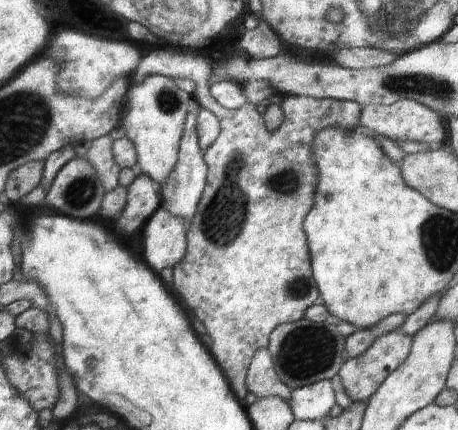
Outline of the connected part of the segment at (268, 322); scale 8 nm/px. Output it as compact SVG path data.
M157 49L144 56L142 62L139 63L138 69L134 70L130 81L139 82L144 81L151 75L165 75L173 77L174 74L179 73L184 77L191 79L196 85L196 89L193 94L196 96L196 101L200 108L211 111L219 121L220 131L218 137L212 142L212 145L208 147L205 153L203 153L204 161L207 165L207 178L206 187L201 195L195 216L190 225L187 225L187 246L184 257L179 261L177 266L173 267L173 280L172 287L176 290L178 297L188 307L190 313L194 315L194 318L199 323L204 333L210 335L212 339L212 353L215 355L220 367L223 368L227 375L228 381L235 389L236 395L240 399L246 399L248 397L247 387L247 370L250 369L251 362L254 361L256 353L260 350L266 350L270 345L270 335L275 327L283 324L298 322L304 318L304 314L310 305L316 301L318 297L318 289L316 289L317 283L314 283L315 279L312 279L312 272L310 271L310 244L306 243L306 232L304 231L302 223L306 214L312 209L312 203L314 203L314 189L316 189L316 181L318 181L316 164L313 158L312 140L317 131L330 126L342 126L345 128L354 128L356 118L359 119L360 110L362 106L359 103L351 102L348 100L337 100L328 98L311 98L308 96L288 96L280 104L283 108L283 125L276 131L268 131L266 121L263 119L263 115L259 115L254 104L244 104L241 108L235 110L229 110L225 108L219 100L216 100L211 94L211 90L208 86L208 81L213 73L213 65L209 53L200 53L196 51L186 51L186 53L177 53L176 51L166 51L164 49Z

